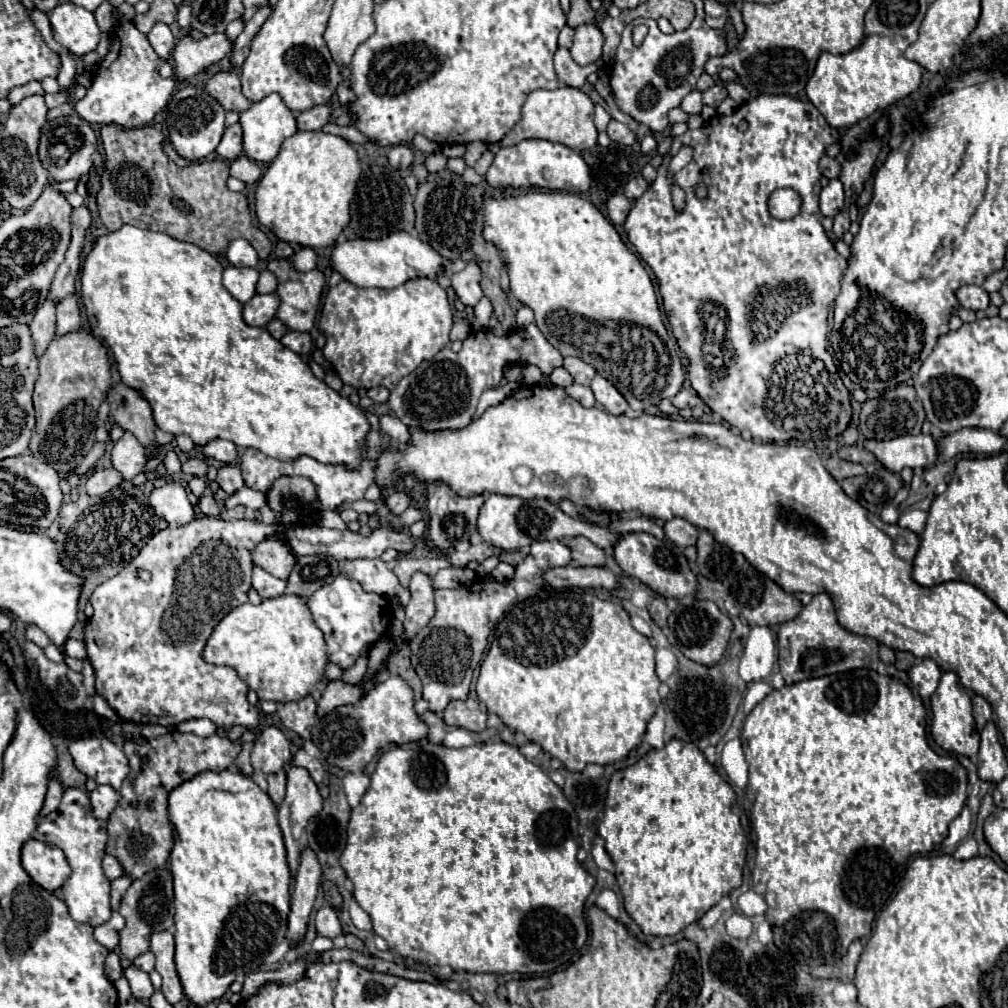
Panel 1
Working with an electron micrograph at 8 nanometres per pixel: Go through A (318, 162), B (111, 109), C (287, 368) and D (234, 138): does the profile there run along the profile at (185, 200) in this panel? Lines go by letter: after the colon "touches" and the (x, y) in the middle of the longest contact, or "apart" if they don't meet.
A: touches (254, 219)
B: touches (123, 126)
C: touches (167, 235)
D: touches (222, 158)

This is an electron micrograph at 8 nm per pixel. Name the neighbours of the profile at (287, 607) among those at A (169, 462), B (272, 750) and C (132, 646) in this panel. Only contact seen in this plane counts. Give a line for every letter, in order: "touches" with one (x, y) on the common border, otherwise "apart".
A: apart
B: apart
C: touches (222, 665)

